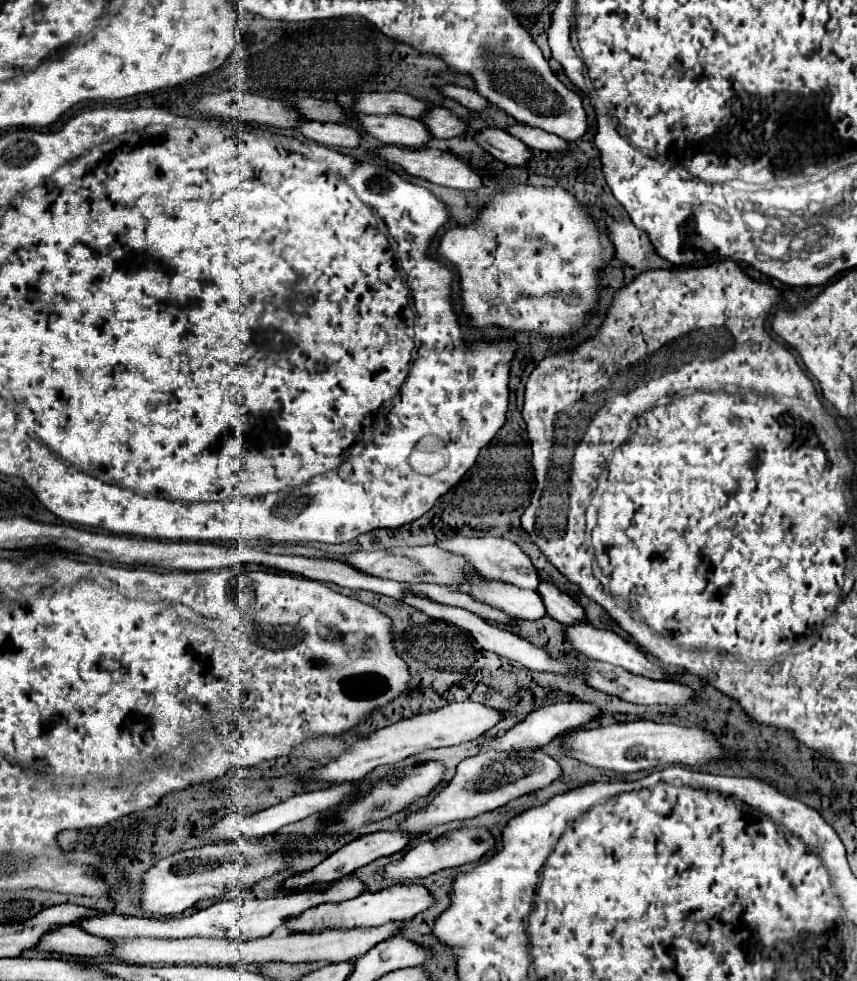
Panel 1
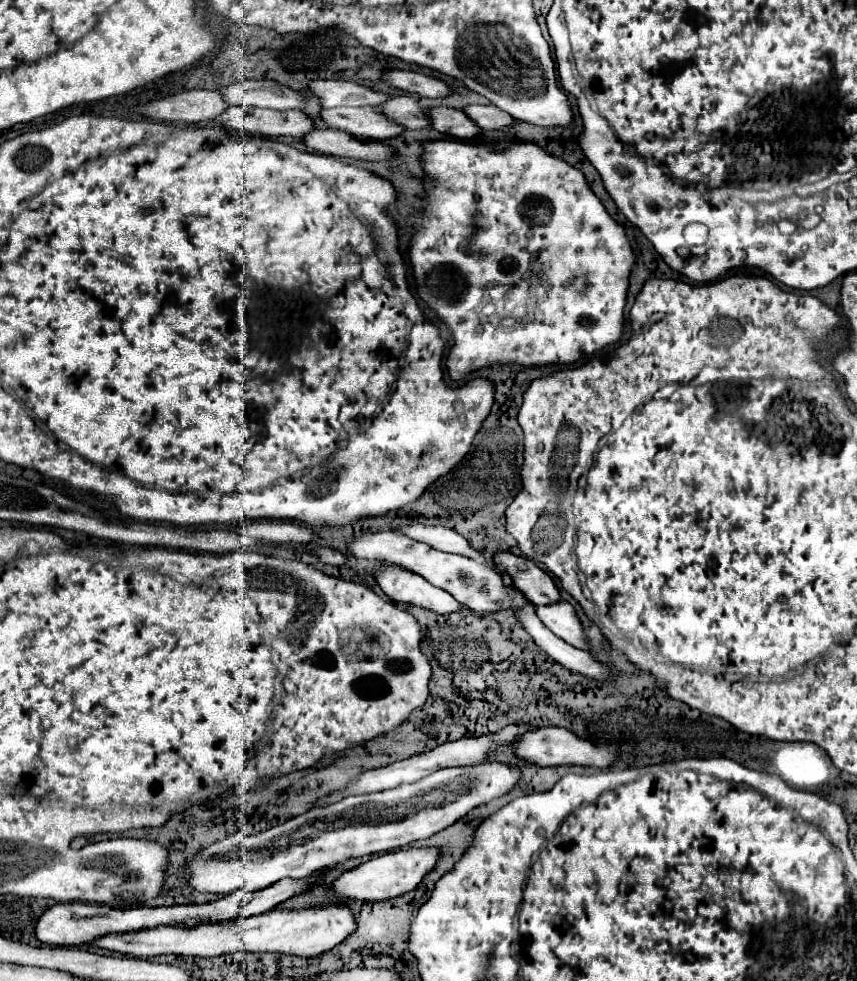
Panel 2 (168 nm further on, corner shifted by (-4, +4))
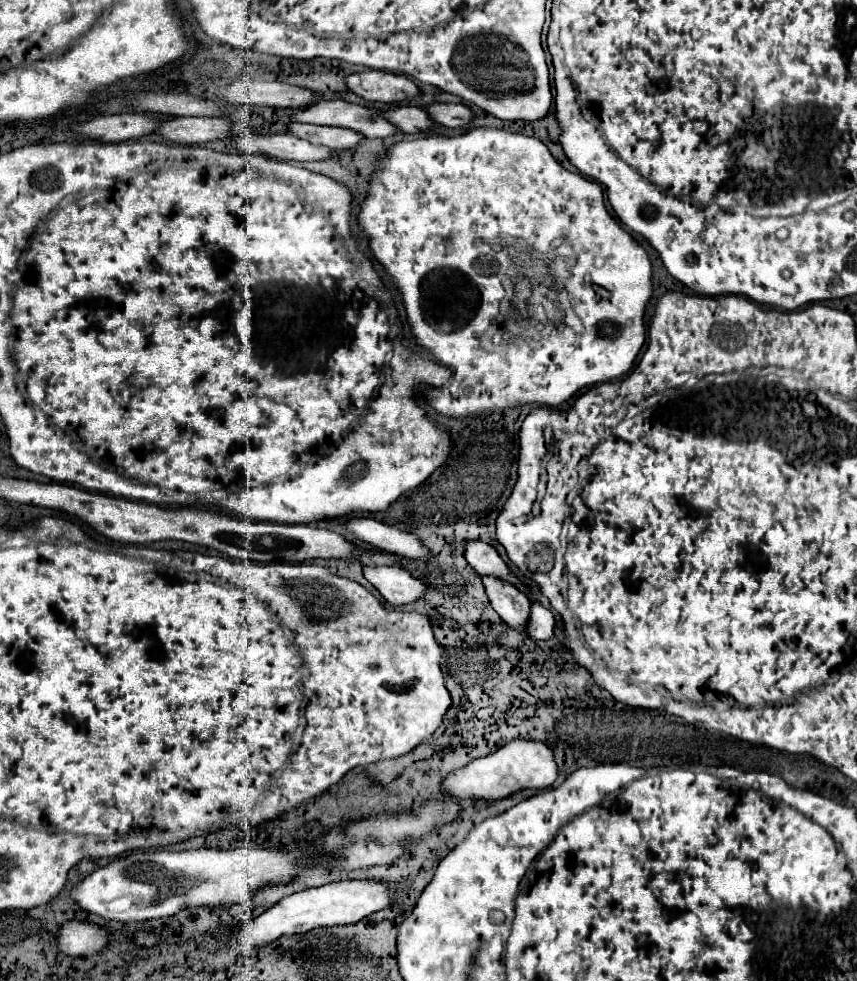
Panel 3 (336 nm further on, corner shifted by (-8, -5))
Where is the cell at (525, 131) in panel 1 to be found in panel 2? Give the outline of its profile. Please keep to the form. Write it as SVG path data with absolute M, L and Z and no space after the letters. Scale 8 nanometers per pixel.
M467 105L463 107L463 113L473 119L475 125L479 125L481 129L509 129L515 119L509 117L505 111L497 109L495 105Z

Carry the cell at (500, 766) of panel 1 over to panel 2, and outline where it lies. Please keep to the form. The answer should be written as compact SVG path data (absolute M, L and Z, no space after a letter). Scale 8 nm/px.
M491 761L441 769L417 783L381 793L343 797L337 803L311 809L263 833L245 839L241 833L235 833L199 851L187 865L189 883L201 893L227 895L241 887L243 891L259 891L285 877L305 879L315 871L325 871L349 859L389 853L439 833L471 809L509 793L519 779L519 769Z

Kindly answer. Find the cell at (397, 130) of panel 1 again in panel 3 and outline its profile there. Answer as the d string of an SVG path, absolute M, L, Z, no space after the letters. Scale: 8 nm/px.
M293 122L289 126L289 132L313 144L329 146L331 150L349 150L353 146L359 146L359 142L363 140L363 136L357 134L355 130L345 130L337 126L315 126L315 124L305 124L305 122Z

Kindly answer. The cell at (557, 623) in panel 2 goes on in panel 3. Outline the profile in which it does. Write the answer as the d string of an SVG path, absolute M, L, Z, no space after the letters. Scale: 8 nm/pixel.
M531 604L529 636L533 640L551 640L555 634L555 614L541 604Z

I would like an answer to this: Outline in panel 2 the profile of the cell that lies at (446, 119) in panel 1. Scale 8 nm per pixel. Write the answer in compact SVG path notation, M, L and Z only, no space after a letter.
M411 95L391 97L389 101L385 101L385 105L381 105L381 109L387 115L387 119L391 119L393 123L397 123L405 129L429 127L429 119L425 115L425 109L421 109L417 99L413 99Z

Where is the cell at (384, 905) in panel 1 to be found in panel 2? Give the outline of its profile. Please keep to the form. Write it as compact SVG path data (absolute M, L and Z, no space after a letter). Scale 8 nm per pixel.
M325 903L319 907L309 907L301 911L267 911L263 915L255 915L249 919L235 919L229 923L205 923L199 927L155 927L145 931L131 933L111 933L95 941L97 947L127 953L133 957L153 957L153 955L191 955L191 957L217 957L223 953L235 951L253 951L253 953L283 953L283 955L299 955L299 957L317 957L325 951L331 951L345 937L355 931L357 923L353 913L345 903Z

